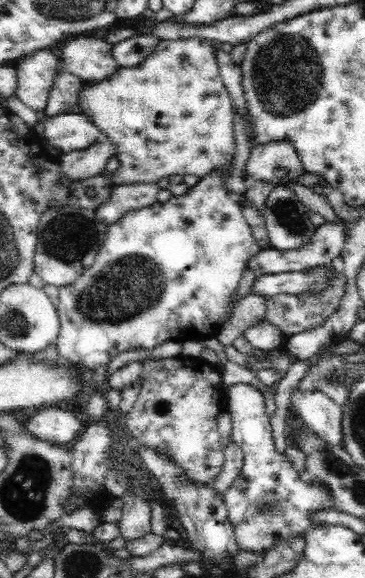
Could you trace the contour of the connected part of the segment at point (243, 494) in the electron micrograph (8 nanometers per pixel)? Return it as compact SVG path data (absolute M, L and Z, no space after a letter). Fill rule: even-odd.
M236 383L225 387L224 394L225 400L227 400L224 407L232 418L231 438L239 445L242 452L241 468L223 498L239 550L266 555L269 550L288 541L293 543L297 539L297 541L307 542L308 535L316 526L319 526L316 525L315 520L312 520L315 518L313 514L323 510L337 511L333 503L333 496L325 489L323 483L311 480L303 481L299 471L295 469L293 461L286 456L286 453L277 451L275 441L273 441L270 418L265 411L265 397L259 388L249 383Z

